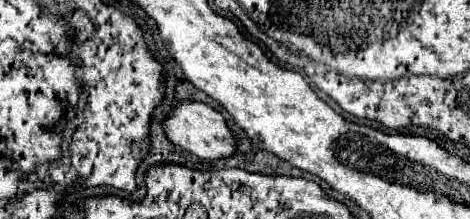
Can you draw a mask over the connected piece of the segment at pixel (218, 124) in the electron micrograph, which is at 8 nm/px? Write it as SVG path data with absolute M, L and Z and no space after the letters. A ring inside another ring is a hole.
M180 101L178 105L174 105L170 109L170 115L162 121L162 131L174 145L204 159L220 159L234 153L234 137L224 117L210 105L204 105L200 101Z

